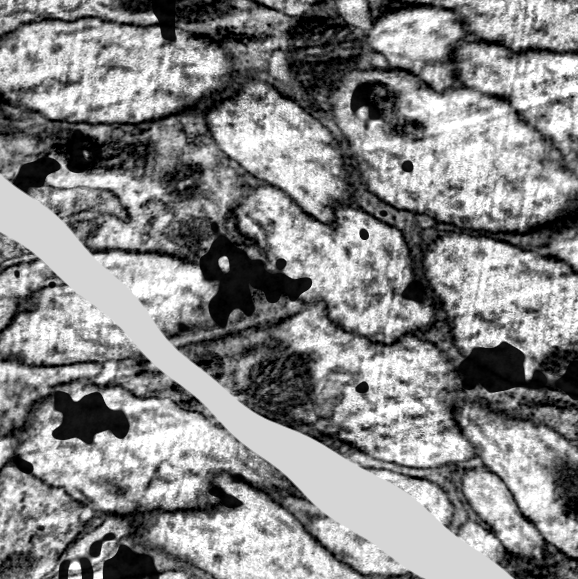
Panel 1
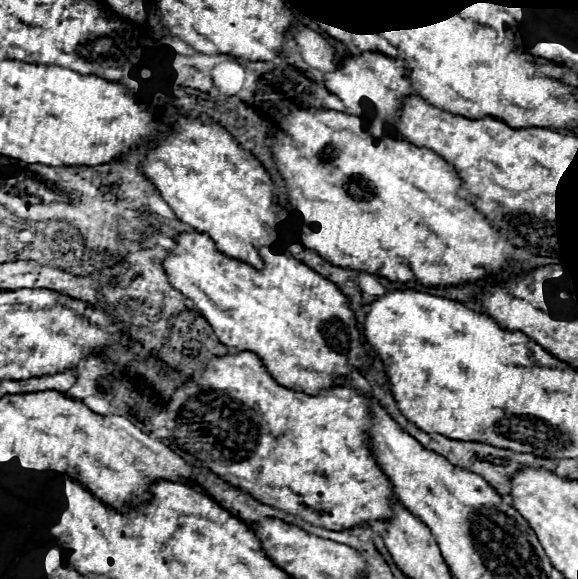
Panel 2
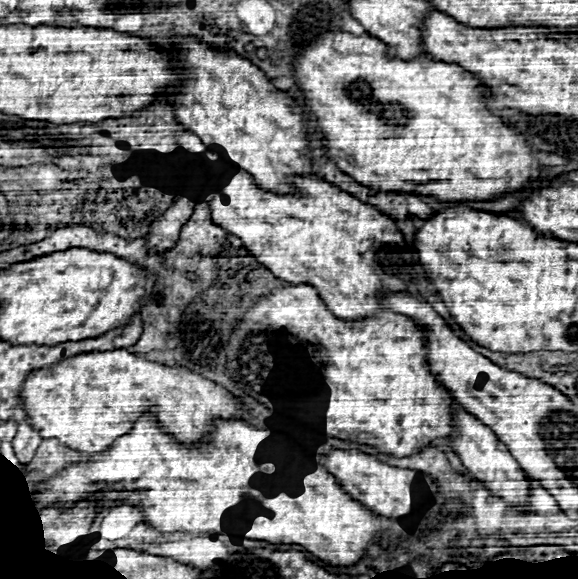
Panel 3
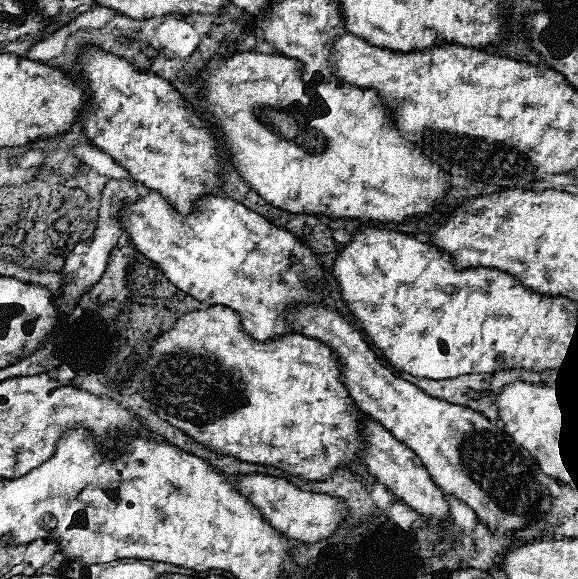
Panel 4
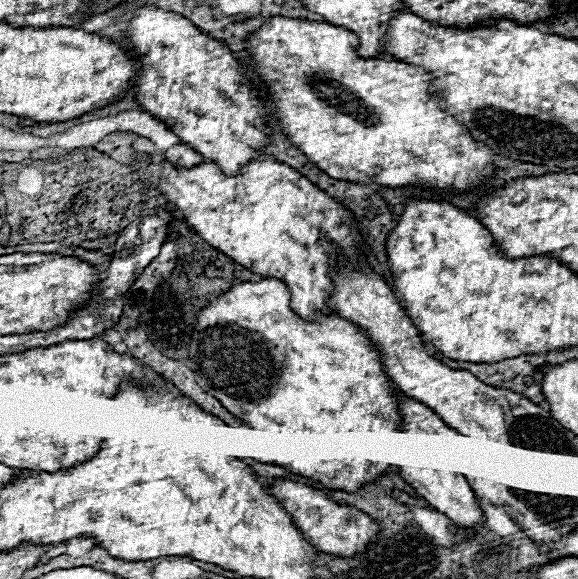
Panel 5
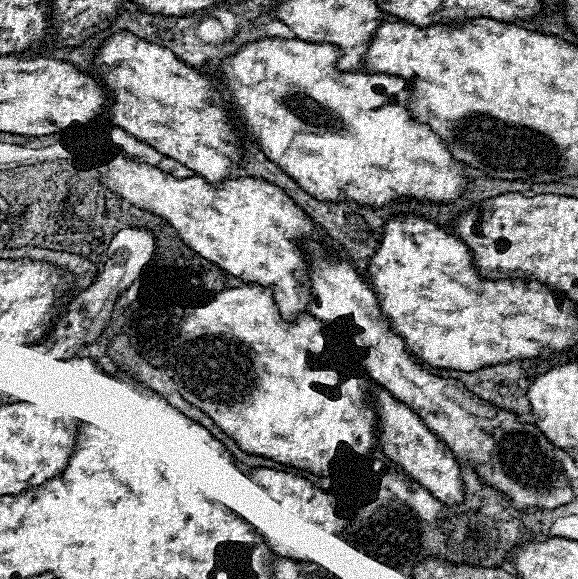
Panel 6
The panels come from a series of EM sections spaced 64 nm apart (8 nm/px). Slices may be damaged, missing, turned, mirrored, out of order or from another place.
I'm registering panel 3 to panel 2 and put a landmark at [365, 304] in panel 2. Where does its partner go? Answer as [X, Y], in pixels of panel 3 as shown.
[420, 229]

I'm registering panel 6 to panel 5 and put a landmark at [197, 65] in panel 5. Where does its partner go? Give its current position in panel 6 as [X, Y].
[181, 95]

